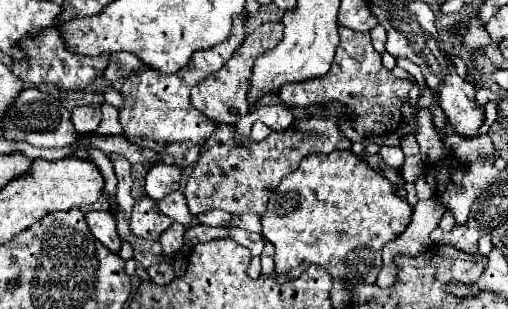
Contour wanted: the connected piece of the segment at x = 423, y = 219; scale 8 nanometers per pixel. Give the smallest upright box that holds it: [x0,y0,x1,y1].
[376,198,446,288]

